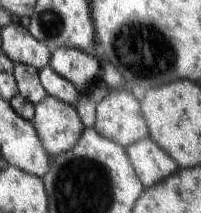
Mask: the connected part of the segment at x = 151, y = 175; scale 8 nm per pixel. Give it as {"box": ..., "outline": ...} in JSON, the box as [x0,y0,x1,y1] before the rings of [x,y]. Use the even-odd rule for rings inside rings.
{"box":[126,137,180,188],"outline":[[[150,137],[126,148],[127,157],[144,188],[177,173],[180,167]]]}

